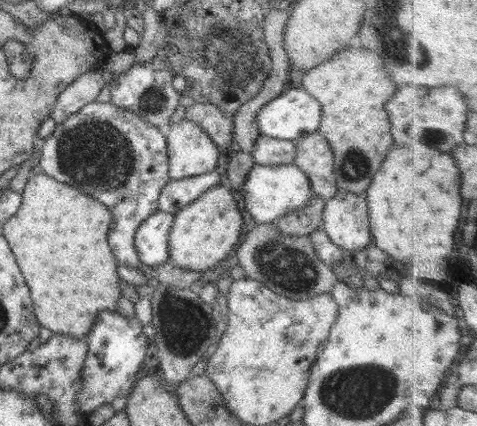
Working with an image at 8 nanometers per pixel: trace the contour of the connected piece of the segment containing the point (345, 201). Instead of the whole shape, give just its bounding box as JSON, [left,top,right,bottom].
[322,190,372,250]

